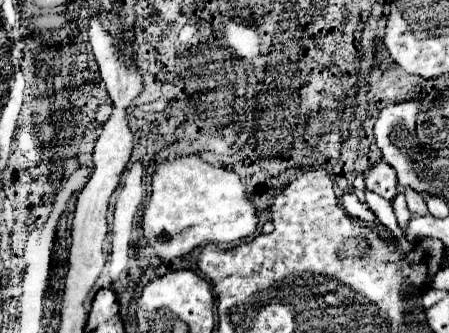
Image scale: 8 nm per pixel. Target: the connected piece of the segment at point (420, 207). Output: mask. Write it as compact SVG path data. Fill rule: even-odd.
M404 188L404 194L406 194L406 202L408 202L408 208L416 214L426 214L428 208L426 208L426 202L422 200L420 192L414 192L412 188Z

